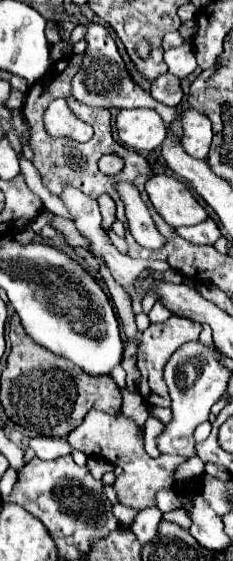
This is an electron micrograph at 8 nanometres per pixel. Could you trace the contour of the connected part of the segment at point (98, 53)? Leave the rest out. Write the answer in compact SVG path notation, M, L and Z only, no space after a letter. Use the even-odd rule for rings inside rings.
M90 23L88 33L86 33L86 41L88 41L86 57L84 57L84 63L82 63L82 71L72 81L72 95L78 101L84 101L86 105L106 107L106 109L112 109L112 107L120 107L120 109L126 109L126 107L150 107L150 109L154 109L154 111L158 111L162 115L162 119L164 119L164 123L168 127L172 123L174 115L176 115L176 109L160 105L158 101L154 101L150 97L150 93L144 93L142 87L138 87L132 81L132 77L128 75L126 65L124 65L118 49L116 49L116 43L110 37L110 33L102 25Z

